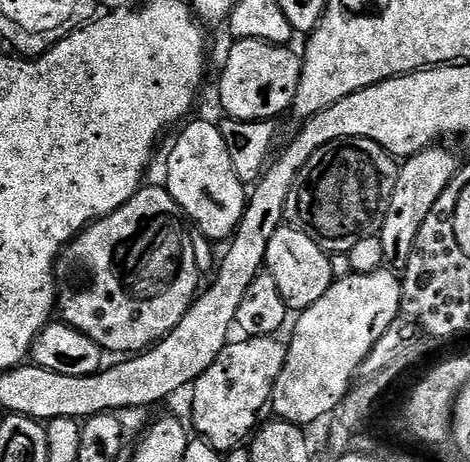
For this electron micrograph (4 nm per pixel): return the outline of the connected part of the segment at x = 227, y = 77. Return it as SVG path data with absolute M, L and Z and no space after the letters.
M235 40L219 76L219 104L232 120L274 121L295 103L303 62L294 47L260 40Z

